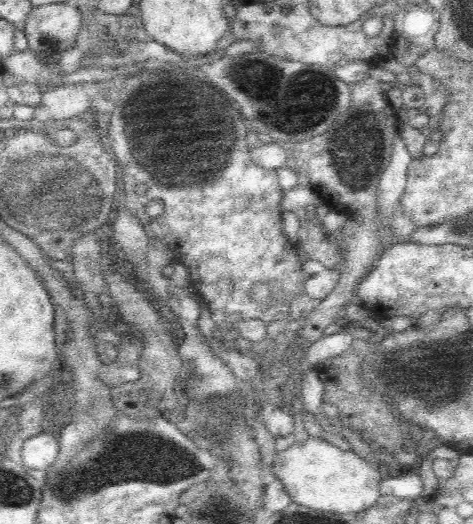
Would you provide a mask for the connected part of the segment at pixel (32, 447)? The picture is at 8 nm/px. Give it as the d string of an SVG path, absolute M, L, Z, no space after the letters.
M45 430L28 438L21 447L20 456L26 469L49 472L59 454L59 441L56 432Z

